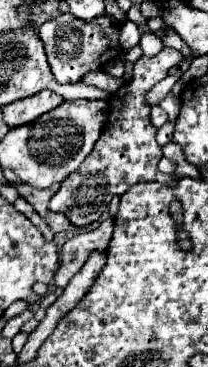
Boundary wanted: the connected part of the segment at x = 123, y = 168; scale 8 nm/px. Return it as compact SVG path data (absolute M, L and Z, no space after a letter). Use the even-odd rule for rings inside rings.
M162 48L156 56L140 56L134 64L134 78L124 82L118 92L114 92L108 100L110 112L108 122L94 144L94 150L86 156L68 180L62 182L60 190L50 198L48 210L62 212L76 226L86 226L100 218L106 210L108 202L114 194L124 194L138 182L152 182L158 174L158 160L162 158L162 148L156 142L156 128L150 124L150 104L146 102L146 94L152 90L156 82L168 76L168 68L182 62L182 52L174 48Z

